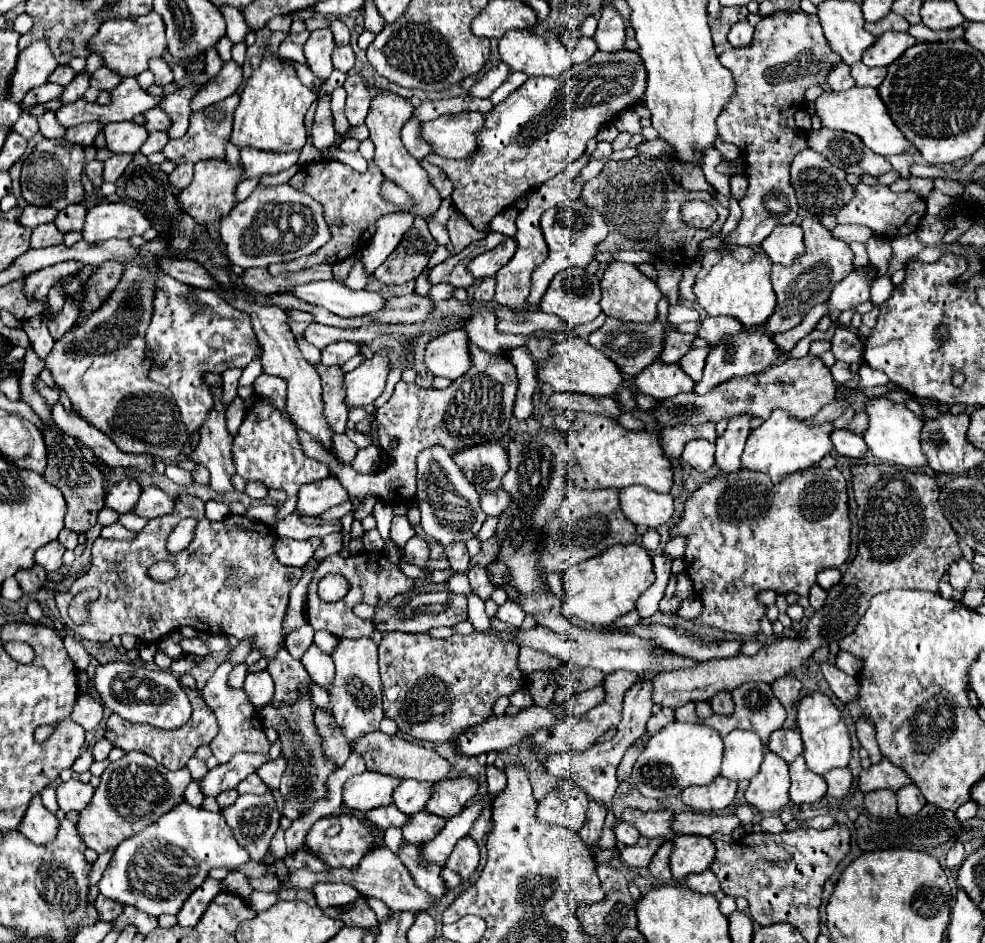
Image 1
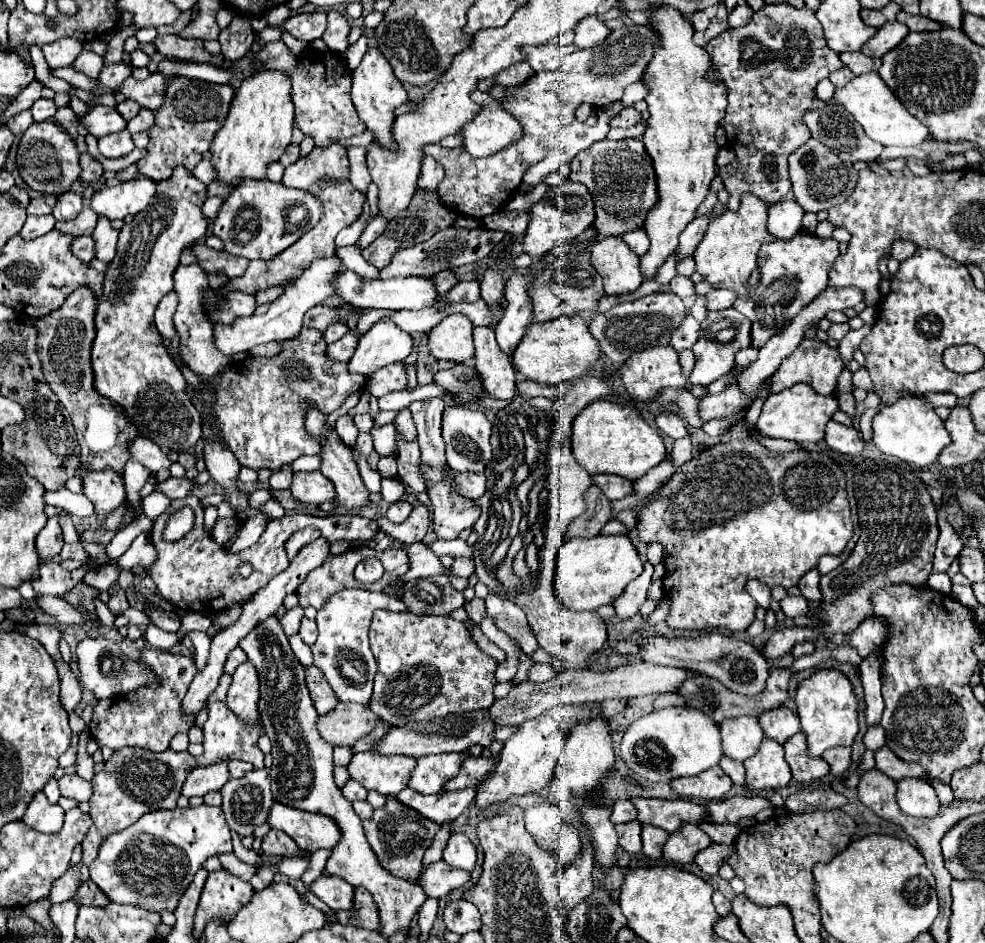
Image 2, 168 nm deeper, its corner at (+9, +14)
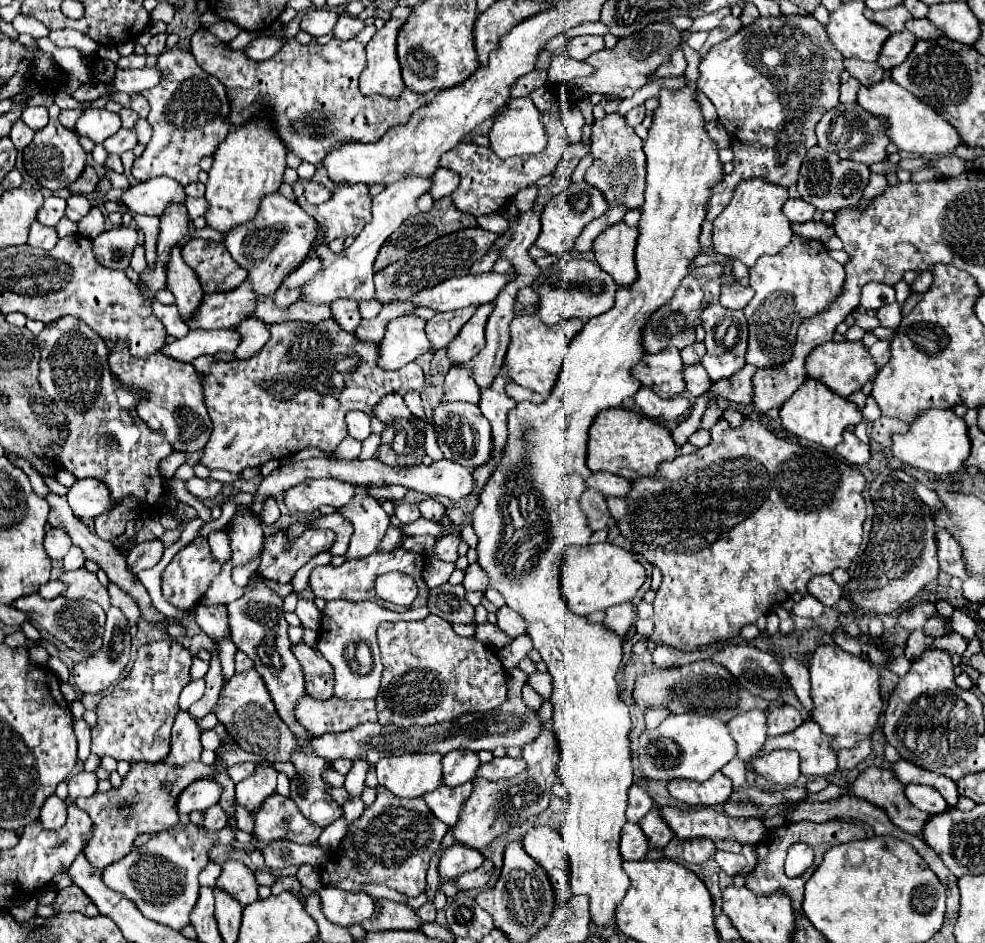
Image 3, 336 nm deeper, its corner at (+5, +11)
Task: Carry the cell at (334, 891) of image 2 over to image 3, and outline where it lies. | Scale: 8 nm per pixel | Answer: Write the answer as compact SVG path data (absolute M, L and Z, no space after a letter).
M323 887L321 895L321 911L323 915L341 927L351 927L355 923L363 923L375 911L373 899L365 893L347 893L337 887Z

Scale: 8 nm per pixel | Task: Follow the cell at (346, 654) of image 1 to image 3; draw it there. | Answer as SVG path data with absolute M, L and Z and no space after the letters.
M329 601L321 613L319 645L321 655L335 669L335 697L341 699L375 699L381 681L381 655L377 647L377 627L383 621L421 621L429 615L427 607L409 607L407 611L389 611L379 607L375 601L351 603L351 601Z

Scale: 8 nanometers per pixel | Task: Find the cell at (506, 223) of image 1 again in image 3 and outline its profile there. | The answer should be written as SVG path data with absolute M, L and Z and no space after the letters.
M589 154L583 157L573 172L571 183L583 181L584 175L588 168L592 165L593 161L593 157Z

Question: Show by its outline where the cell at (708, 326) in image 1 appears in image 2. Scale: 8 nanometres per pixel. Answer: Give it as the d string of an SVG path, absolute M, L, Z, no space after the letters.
M709 290L705 298L707 298L707 310L725 310L733 306L737 294L731 290Z

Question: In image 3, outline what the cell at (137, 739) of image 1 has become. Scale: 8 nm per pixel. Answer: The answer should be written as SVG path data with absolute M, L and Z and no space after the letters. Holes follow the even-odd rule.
M153 641L137 651L129 675L119 681L109 695L97 705L99 721L93 727L91 753L97 757L113 757L117 761L149 761L157 763L169 755L171 727L179 713L179 693L189 683L191 653L173 641ZM149 675L149 677L135 677Z

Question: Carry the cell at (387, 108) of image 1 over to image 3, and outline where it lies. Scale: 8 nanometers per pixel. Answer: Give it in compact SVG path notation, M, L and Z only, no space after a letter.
M389 19L381 29L377 29L373 39L367 43L369 63L367 69L361 73L361 83L359 83L363 95L379 93L397 99L405 89L395 47L395 39L403 23L405 21L401 19Z

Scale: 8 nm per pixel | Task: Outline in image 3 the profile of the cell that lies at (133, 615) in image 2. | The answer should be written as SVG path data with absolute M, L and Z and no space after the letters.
M33 593L33 595L25 595L23 599L17 599L13 605L19 611L25 611L33 623L47 629L57 641L65 643L67 649L83 653L85 657L91 657L93 653L97 653L101 649L105 611L97 603L85 601L85 599L75 601L75 599L65 599L65 597L47 601L47 599L41 599L37 593Z

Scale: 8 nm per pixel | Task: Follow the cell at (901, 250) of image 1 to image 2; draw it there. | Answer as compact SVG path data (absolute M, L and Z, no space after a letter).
M899 238L899 240L895 240L893 246L891 246L891 256L901 262L903 258L907 260L915 250L917 250L917 244L915 244L915 242L911 242L911 240L901 240L901 238Z

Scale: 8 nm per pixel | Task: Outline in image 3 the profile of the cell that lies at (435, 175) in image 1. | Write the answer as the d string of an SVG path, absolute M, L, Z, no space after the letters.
M439 167L439 169L435 171L435 183L433 183L433 187L431 187L429 193L431 193L435 199L441 199L441 197L445 197L445 195L451 195L457 187L459 187L459 175L457 175L455 171L451 171L451 169Z

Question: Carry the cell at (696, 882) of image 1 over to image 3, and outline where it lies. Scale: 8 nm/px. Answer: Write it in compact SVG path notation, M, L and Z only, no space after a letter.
M717 851L713 855L713 859L717 861L717 865L727 873L727 875L737 875L741 873L745 867L747 867L747 861L745 857L739 853L739 855L733 855L733 853L725 853L725 851Z

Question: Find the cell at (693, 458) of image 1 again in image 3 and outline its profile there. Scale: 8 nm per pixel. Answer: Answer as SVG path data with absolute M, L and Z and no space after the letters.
M641 387L635 393L635 403L641 407L643 415L651 417L651 419L659 419L665 423L673 423L677 419L681 419L683 415L689 413L691 403L685 397L677 397L677 399L661 399L655 391L651 391L649 387Z

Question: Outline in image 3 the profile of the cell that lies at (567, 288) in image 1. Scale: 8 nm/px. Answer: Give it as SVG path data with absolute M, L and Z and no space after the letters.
M569 259L563 263L561 269L557 269L553 275L549 275L541 283L541 303L539 303L539 317L547 325L557 325L565 319L577 317L583 321L589 321L591 317L597 317L605 311L609 311L615 303L615 291L617 285L611 279L609 273L605 273L597 263L589 259Z

